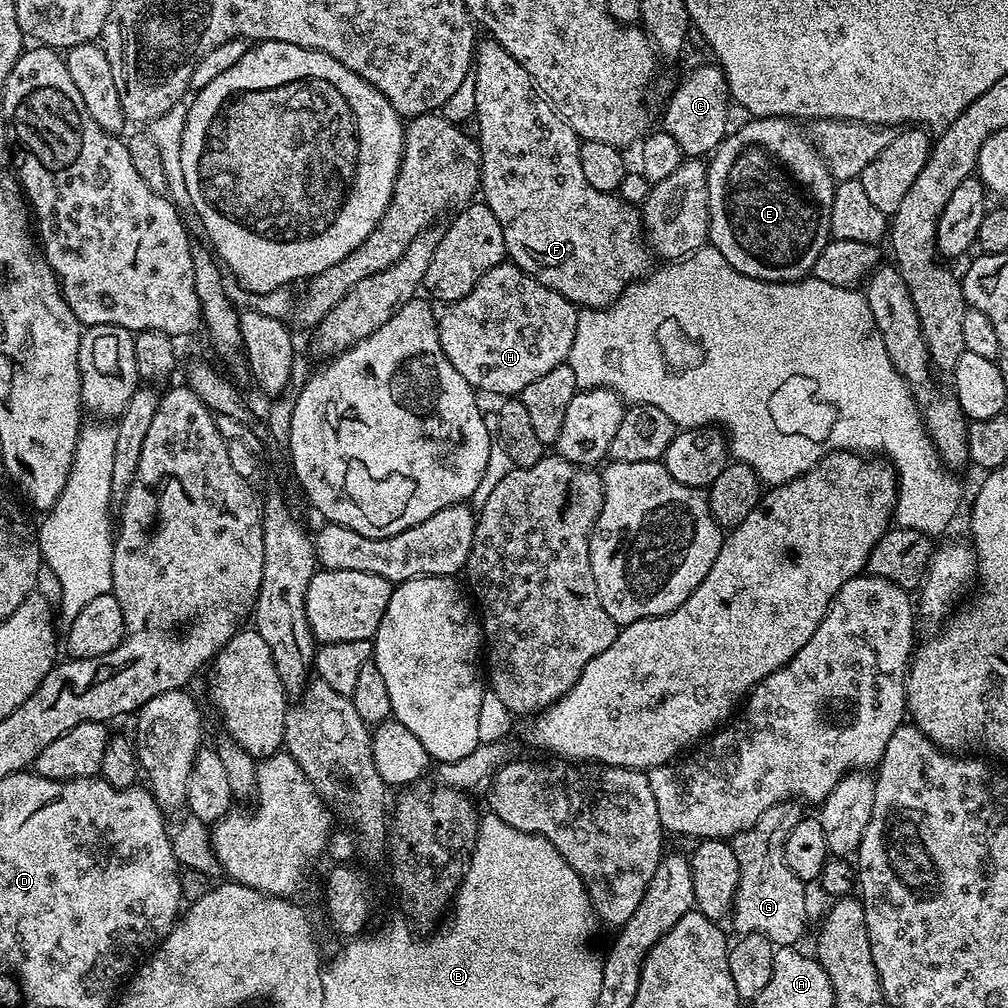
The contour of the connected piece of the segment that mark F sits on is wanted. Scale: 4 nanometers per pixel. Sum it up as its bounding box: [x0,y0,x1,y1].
[470,38,654,308]

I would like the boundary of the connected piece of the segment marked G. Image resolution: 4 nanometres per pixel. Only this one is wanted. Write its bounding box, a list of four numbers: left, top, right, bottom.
[730,802,808,946]

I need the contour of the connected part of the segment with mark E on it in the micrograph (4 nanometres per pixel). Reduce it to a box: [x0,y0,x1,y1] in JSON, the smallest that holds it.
[707,116,837,282]

